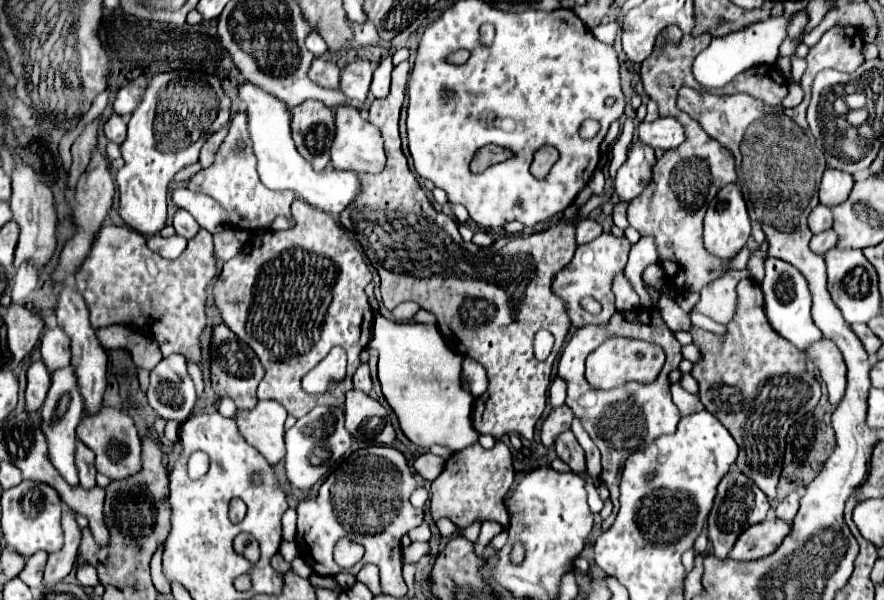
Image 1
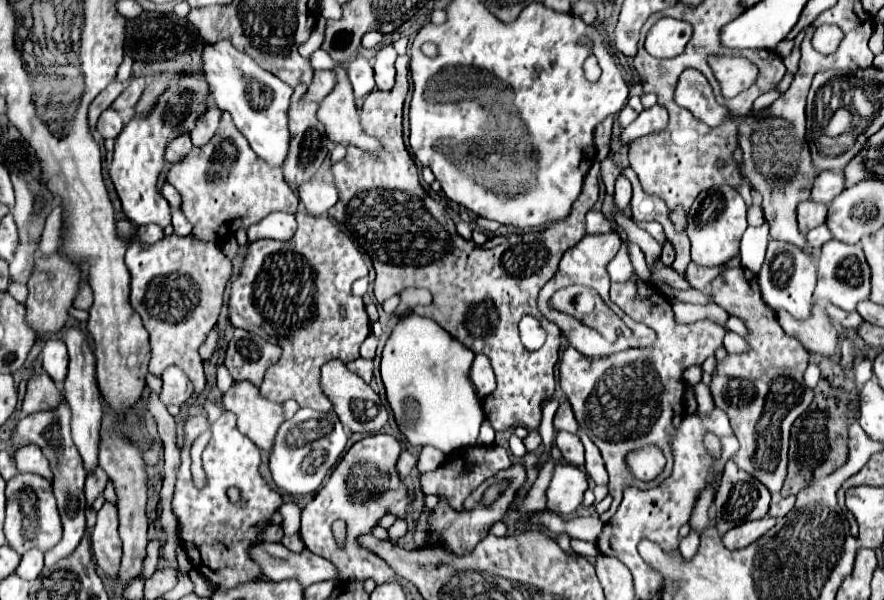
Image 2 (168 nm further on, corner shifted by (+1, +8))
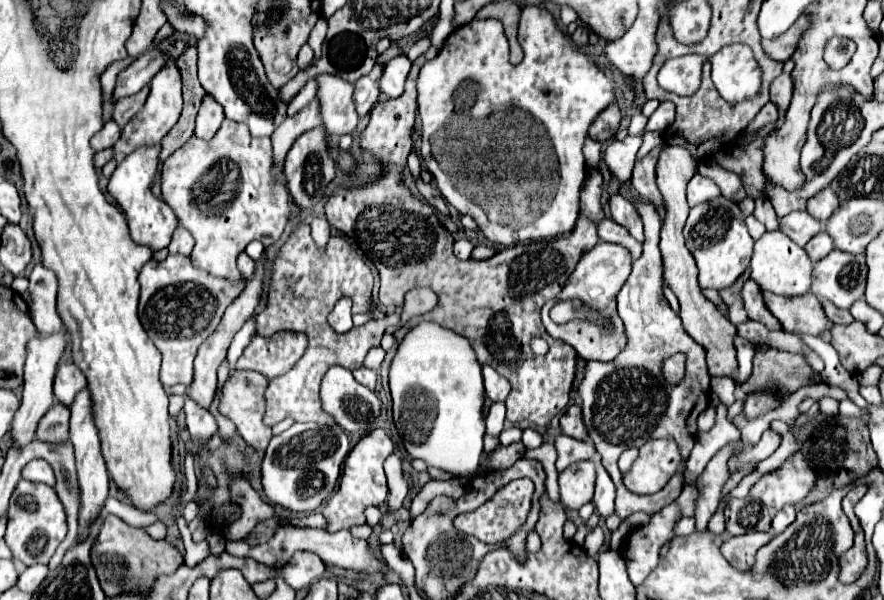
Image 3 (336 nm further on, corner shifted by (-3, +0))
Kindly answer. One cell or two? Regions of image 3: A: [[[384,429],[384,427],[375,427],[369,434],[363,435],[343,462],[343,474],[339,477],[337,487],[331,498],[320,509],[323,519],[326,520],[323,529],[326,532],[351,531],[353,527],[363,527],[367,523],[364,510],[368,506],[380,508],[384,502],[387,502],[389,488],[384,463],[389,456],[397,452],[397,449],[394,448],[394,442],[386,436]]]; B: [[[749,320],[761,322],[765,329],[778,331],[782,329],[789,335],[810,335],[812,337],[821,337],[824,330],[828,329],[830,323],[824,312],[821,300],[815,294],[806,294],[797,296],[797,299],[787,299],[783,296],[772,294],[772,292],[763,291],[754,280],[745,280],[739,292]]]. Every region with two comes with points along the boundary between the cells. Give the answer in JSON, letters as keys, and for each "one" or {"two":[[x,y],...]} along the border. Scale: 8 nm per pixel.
{"A":"one","B":{"two":[[763,291],[765,307],[778,321],[781,328]]}}

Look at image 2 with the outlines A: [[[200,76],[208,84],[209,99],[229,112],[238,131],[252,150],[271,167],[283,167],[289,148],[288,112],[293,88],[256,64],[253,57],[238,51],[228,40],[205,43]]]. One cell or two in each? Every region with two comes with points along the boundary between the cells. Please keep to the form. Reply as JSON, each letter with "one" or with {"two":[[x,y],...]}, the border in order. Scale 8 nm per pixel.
{"A":"one"}

